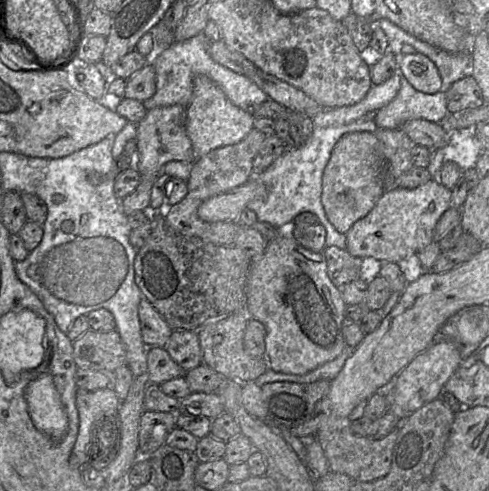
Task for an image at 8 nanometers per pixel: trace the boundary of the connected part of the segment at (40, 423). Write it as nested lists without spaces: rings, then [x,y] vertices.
[[[42,374],[25,391],[28,411],[35,427],[53,440],[61,440],[68,428],[68,417],[51,375]]]

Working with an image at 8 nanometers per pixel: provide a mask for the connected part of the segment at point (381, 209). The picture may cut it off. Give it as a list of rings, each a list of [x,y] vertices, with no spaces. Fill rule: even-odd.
[[[438,179],[412,189],[396,187],[384,192],[373,209],[345,234],[346,251],[361,259],[371,257],[392,263],[417,255],[435,241],[435,226],[444,212],[451,208],[451,197],[452,190]]]

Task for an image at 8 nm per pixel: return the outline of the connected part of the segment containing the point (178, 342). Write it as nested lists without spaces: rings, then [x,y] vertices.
[[[174,330],[165,348],[185,372],[202,363],[202,351],[196,331]]]

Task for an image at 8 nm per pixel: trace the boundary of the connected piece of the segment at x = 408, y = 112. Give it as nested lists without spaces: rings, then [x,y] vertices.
[[[402,54],[397,56],[400,90],[390,103],[377,111],[374,119],[376,126],[378,129],[396,129],[413,119],[444,123],[449,115],[445,94],[442,92],[426,94],[414,89],[399,68],[402,57]]]

